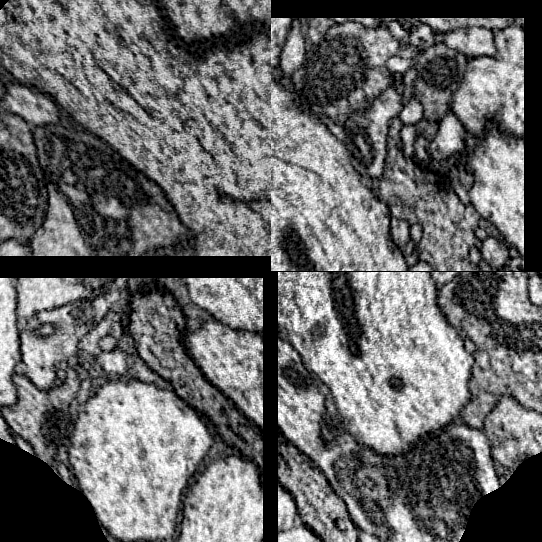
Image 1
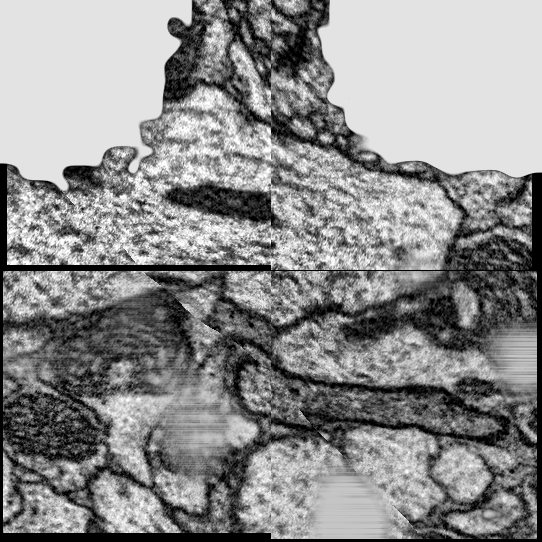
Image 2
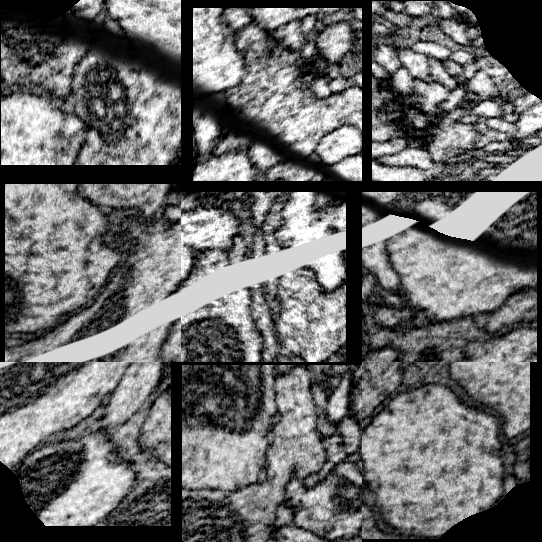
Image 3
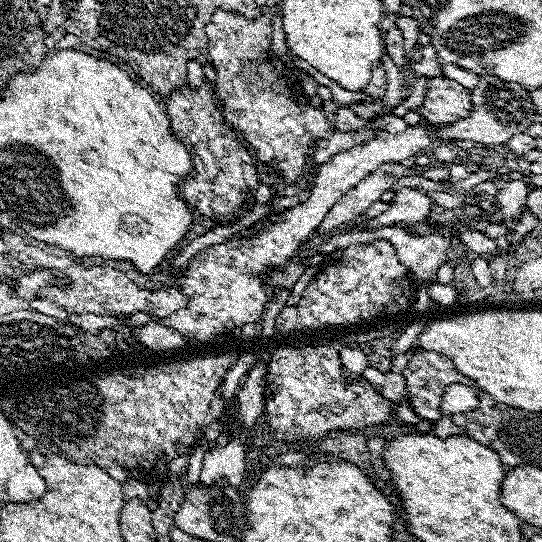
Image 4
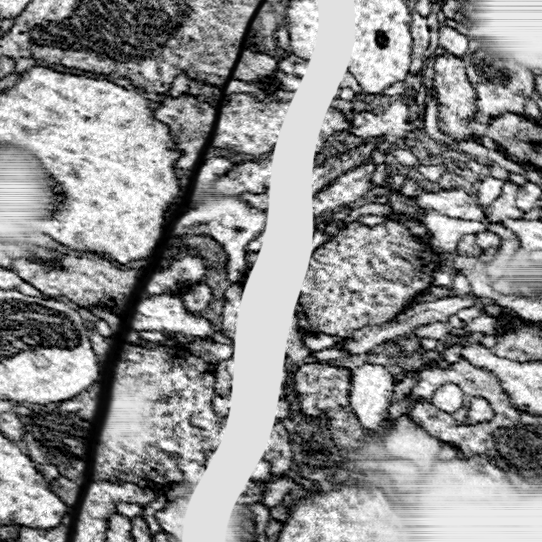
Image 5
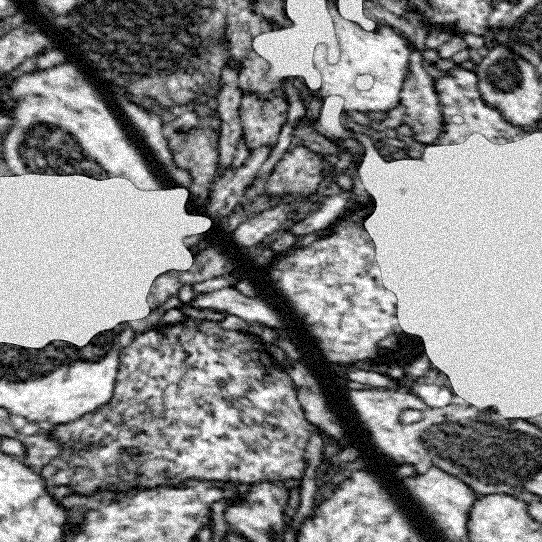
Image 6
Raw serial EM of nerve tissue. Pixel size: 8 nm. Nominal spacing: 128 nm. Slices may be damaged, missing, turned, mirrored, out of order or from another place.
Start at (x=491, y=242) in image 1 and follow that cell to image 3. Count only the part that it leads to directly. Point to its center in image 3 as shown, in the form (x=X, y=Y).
(x=334, y=43)

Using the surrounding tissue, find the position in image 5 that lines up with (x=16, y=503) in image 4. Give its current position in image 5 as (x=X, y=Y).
(x=30, y=523)

